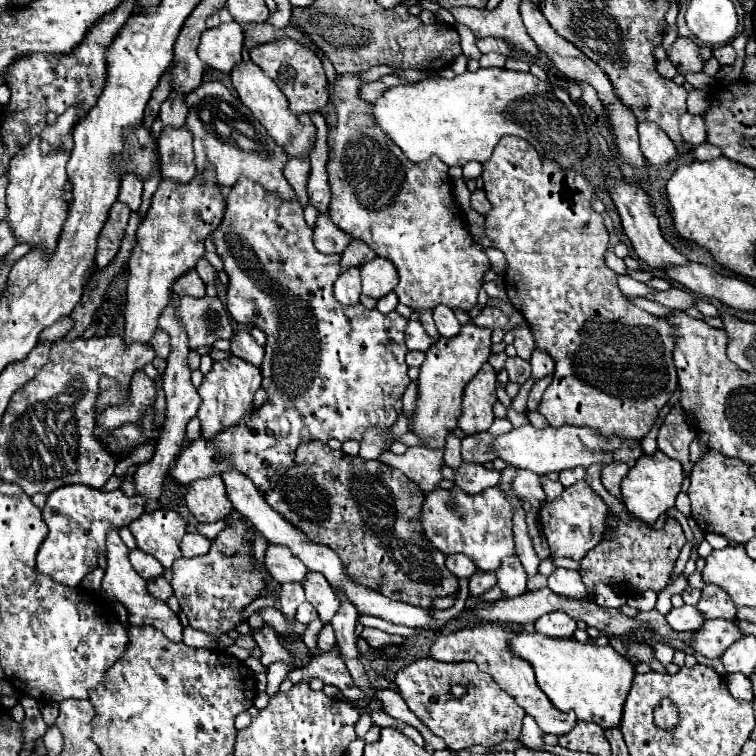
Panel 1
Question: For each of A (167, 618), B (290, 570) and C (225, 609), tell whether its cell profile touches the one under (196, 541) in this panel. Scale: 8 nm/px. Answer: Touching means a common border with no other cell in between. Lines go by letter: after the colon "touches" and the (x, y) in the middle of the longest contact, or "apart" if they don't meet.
A: apart
B: apart
C: touches (198, 555)

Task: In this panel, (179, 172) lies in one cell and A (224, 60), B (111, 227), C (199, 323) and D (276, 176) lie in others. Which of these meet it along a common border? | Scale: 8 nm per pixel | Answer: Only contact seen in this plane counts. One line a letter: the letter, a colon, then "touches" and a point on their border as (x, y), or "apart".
A: apart
B: apart
C: apart
D: touches (192, 143)

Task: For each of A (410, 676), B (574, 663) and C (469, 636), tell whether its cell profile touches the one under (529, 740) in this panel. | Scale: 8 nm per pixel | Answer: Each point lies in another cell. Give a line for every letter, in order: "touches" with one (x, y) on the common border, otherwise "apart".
A: touches (521, 726)
B: apart
C: touches (536, 722)

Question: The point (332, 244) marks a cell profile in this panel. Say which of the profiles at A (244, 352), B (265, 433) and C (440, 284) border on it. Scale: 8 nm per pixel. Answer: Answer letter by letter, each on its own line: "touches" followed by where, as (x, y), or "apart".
A: apart
B: touches (321, 250)
C: touches (338, 227)

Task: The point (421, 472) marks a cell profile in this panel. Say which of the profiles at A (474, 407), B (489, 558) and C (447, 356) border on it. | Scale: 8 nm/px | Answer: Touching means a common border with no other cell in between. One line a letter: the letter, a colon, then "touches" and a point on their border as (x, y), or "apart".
A: apart
B: touches (432, 491)
C: touches (429, 447)

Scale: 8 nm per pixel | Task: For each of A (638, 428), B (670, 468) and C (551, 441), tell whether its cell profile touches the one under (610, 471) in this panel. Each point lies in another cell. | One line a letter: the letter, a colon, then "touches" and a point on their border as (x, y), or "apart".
A: apart
B: touches (620, 484)
C: touches (619, 460)

